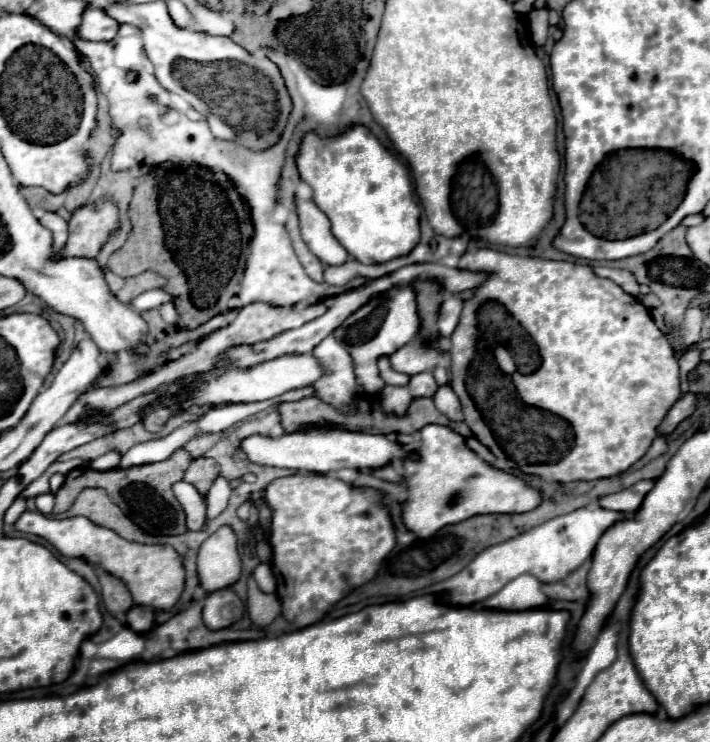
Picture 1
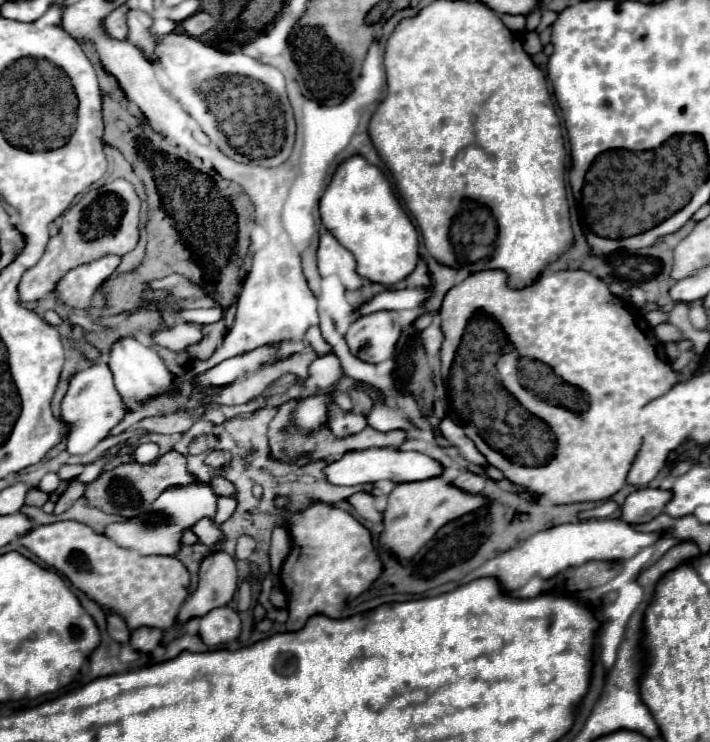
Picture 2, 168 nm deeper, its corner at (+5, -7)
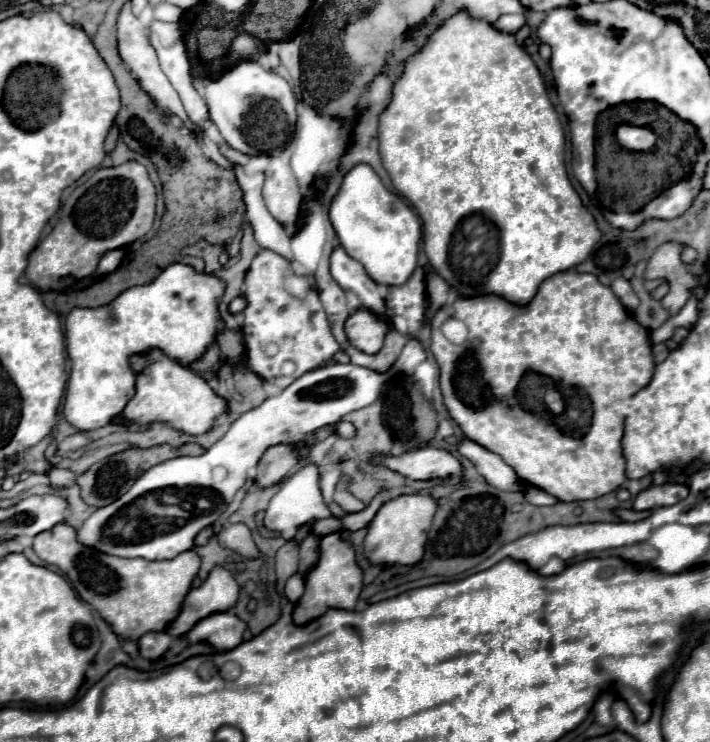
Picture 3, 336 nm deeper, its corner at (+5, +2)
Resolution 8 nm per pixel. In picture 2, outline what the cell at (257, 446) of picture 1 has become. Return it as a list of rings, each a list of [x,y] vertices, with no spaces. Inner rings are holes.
[[[366,449],[366,451],[350,451],[342,459],[328,463],[324,469],[324,475],[328,481],[336,485],[358,485],[358,483],[376,483],[382,479],[394,481],[394,483],[410,483],[410,481],[424,481],[432,477],[440,477],[444,473],[444,467],[440,461],[416,453],[416,451],[392,451],[392,449]]]

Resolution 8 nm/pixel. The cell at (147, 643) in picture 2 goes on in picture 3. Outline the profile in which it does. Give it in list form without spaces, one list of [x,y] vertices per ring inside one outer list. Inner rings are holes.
[[[148,632],[138,640],[138,650],[142,658],[160,658],[170,646],[170,634],[168,632]]]

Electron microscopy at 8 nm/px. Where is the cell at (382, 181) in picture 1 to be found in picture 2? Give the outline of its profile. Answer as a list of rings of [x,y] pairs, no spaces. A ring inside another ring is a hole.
[[[362,155],[350,157],[336,169],[332,183],[328,185],[328,189],[320,199],[320,217],[324,227],[336,237],[336,241],[354,255],[360,277],[390,287],[400,283],[414,271],[418,263],[418,231],[412,225],[406,211],[400,207],[396,195],[390,189],[388,179],[376,165],[370,165]]]

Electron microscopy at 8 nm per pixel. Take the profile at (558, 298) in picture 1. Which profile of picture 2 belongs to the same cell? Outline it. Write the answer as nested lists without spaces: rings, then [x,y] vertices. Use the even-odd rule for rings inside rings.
[[[482,271],[466,277],[446,293],[440,307],[444,333],[440,351],[442,375],[450,371],[470,317],[478,311],[494,317],[513,345],[513,350],[502,354],[496,363],[501,383],[530,414],[550,421],[550,429],[558,437],[558,453],[542,469],[522,469],[522,465],[510,465],[506,457],[498,457],[486,443],[476,443],[478,451],[514,485],[554,505],[606,501],[624,487],[630,465],[640,449],[642,435],[634,427],[636,413],[678,381],[666,359],[666,349],[656,341],[652,327],[648,331],[648,323],[636,307],[612,295],[602,279],[586,271],[544,271],[536,285],[520,291],[510,289],[506,281],[504,271]],[[524,357],[550,365],[566,383],[584,389],[590,395],[588,411],[578,415],[544,403],[526,391],[517,368],[518,361]]]

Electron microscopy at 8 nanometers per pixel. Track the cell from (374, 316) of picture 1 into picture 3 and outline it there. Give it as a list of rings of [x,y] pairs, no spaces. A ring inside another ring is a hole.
[[[358,310],[346,320],[346,336],[354,348],[378,354],[388,332],[388,324],[372,310]]]

